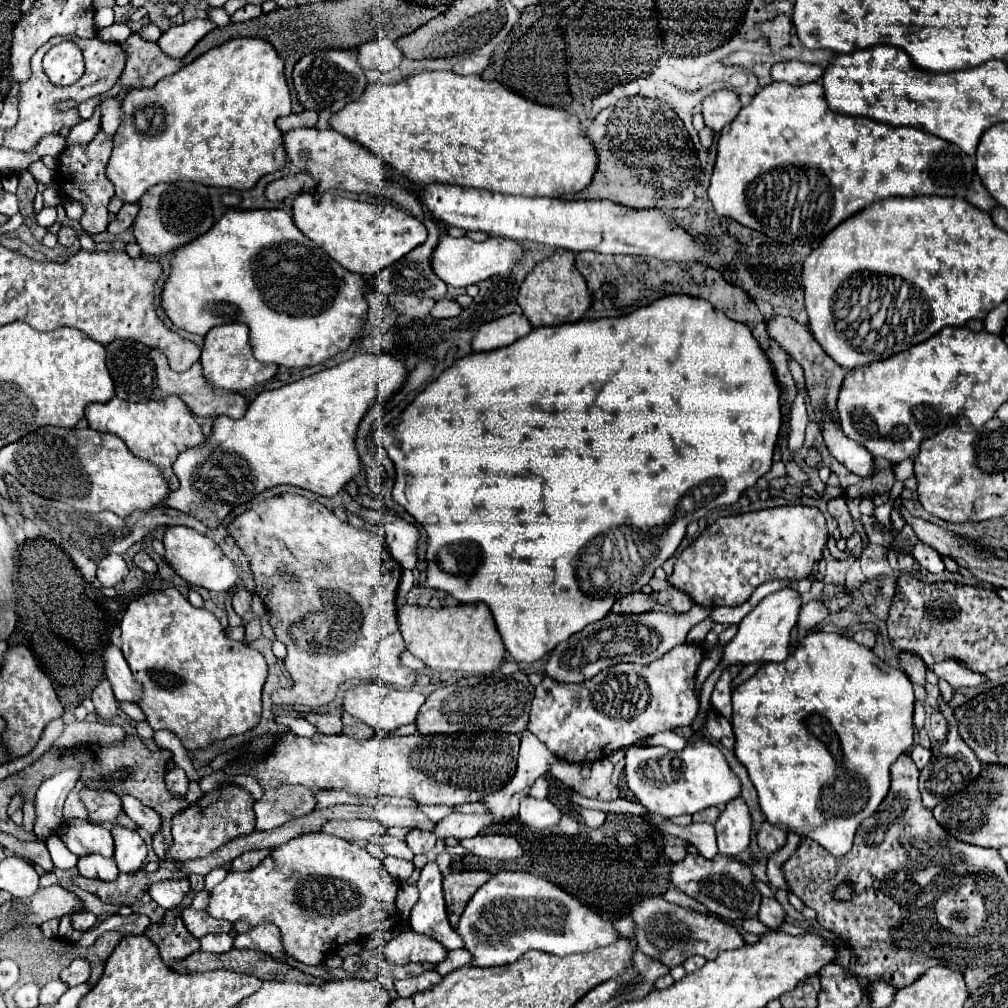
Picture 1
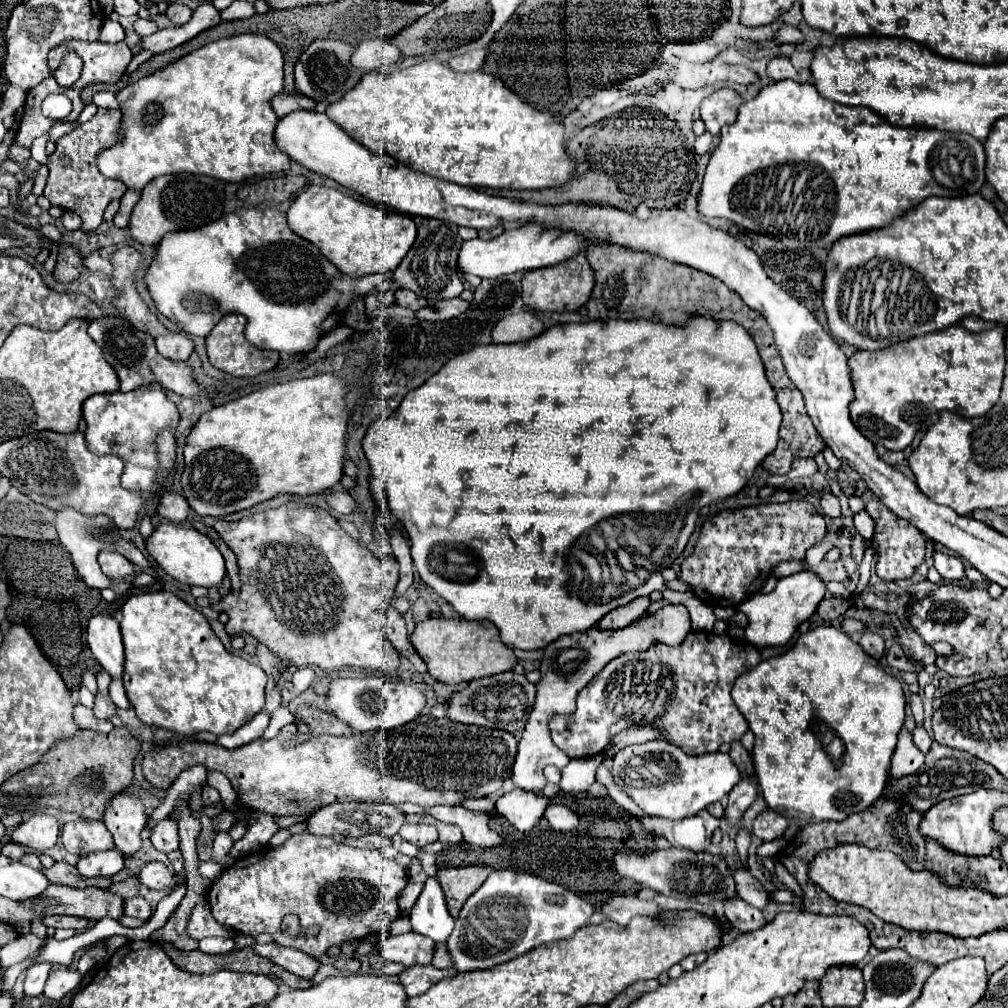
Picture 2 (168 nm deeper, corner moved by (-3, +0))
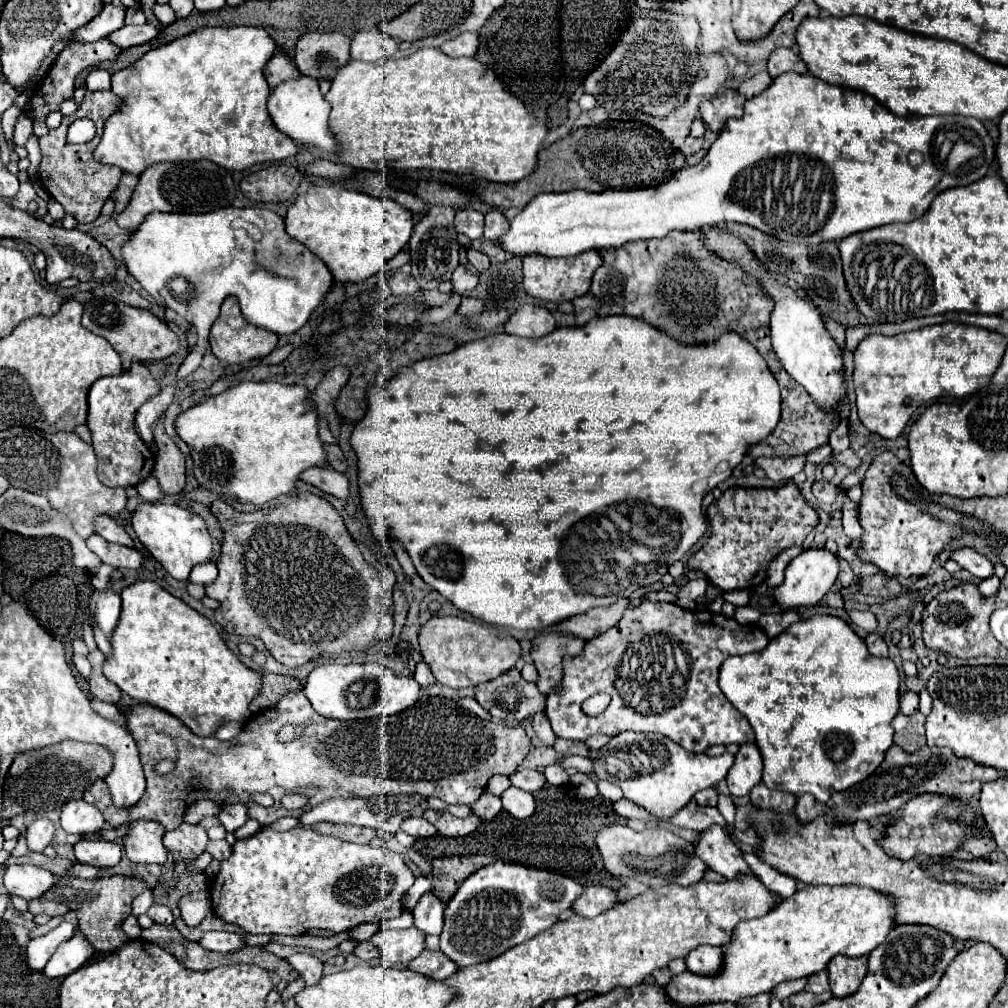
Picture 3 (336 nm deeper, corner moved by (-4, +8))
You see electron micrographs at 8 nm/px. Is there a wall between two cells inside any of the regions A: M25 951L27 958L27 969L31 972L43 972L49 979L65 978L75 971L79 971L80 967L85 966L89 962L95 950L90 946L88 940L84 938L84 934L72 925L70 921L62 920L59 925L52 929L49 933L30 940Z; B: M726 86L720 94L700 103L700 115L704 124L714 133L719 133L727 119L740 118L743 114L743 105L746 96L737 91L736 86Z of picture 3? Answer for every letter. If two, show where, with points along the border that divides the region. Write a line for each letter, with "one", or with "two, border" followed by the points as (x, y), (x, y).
A: two, border (77, 929), (67, 941), (64, 941), (53, 952), (43, 967), (43, 971)
B: one

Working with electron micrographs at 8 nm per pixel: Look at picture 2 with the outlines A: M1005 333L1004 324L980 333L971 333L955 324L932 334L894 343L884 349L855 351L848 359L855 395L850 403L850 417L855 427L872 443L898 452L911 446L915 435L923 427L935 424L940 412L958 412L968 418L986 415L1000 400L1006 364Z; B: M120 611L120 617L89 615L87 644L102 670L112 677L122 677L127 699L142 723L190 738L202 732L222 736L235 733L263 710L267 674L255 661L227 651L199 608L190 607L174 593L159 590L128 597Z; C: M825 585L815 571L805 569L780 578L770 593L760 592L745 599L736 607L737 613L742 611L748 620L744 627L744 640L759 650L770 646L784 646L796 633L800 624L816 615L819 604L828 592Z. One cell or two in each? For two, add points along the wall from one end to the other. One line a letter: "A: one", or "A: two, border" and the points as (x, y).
A: one
B: two, border (119, 617), (124, 661), (122, 664), (122, 676)
C: one

